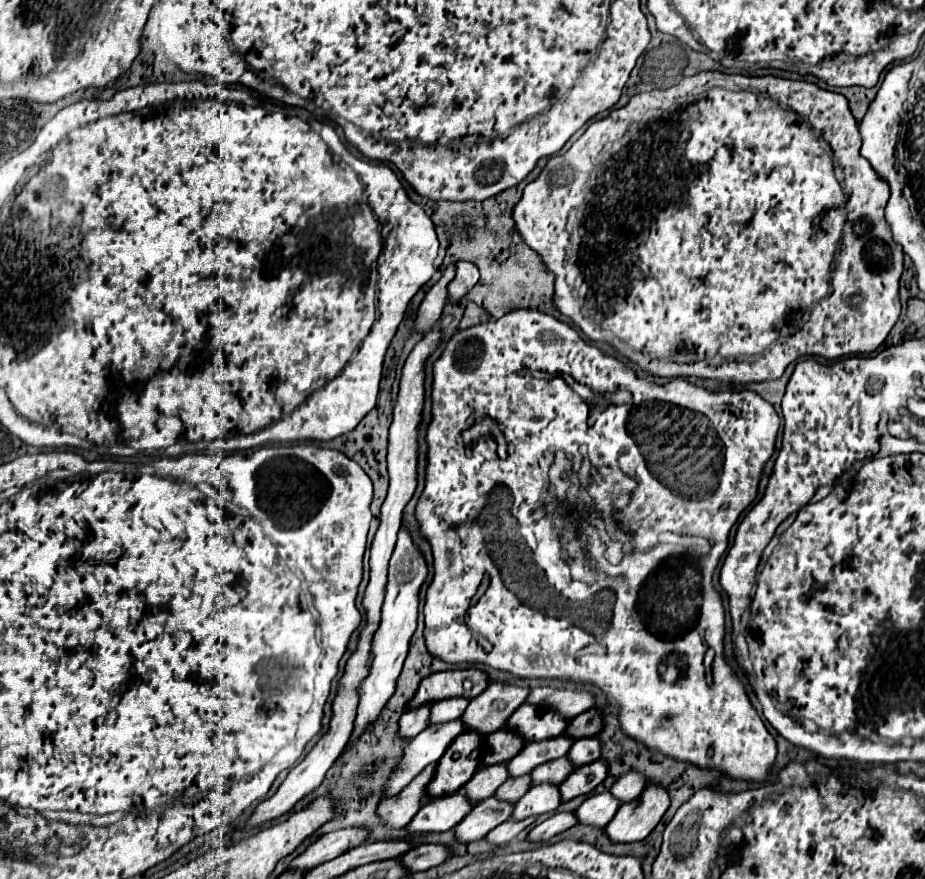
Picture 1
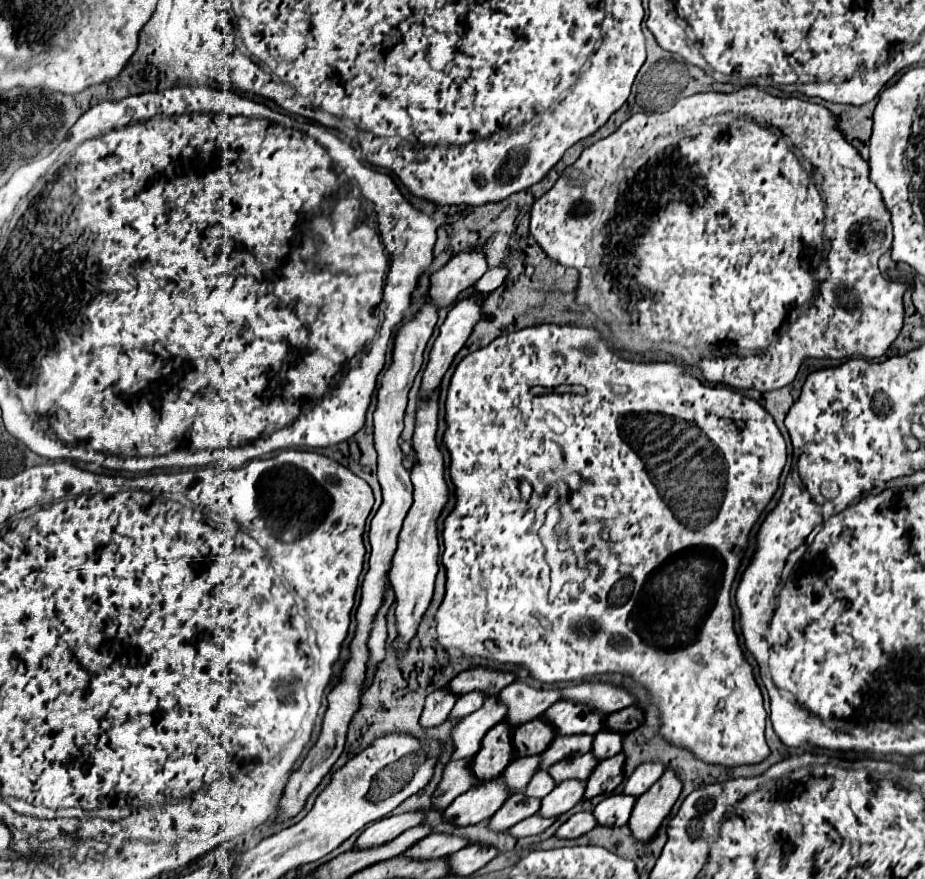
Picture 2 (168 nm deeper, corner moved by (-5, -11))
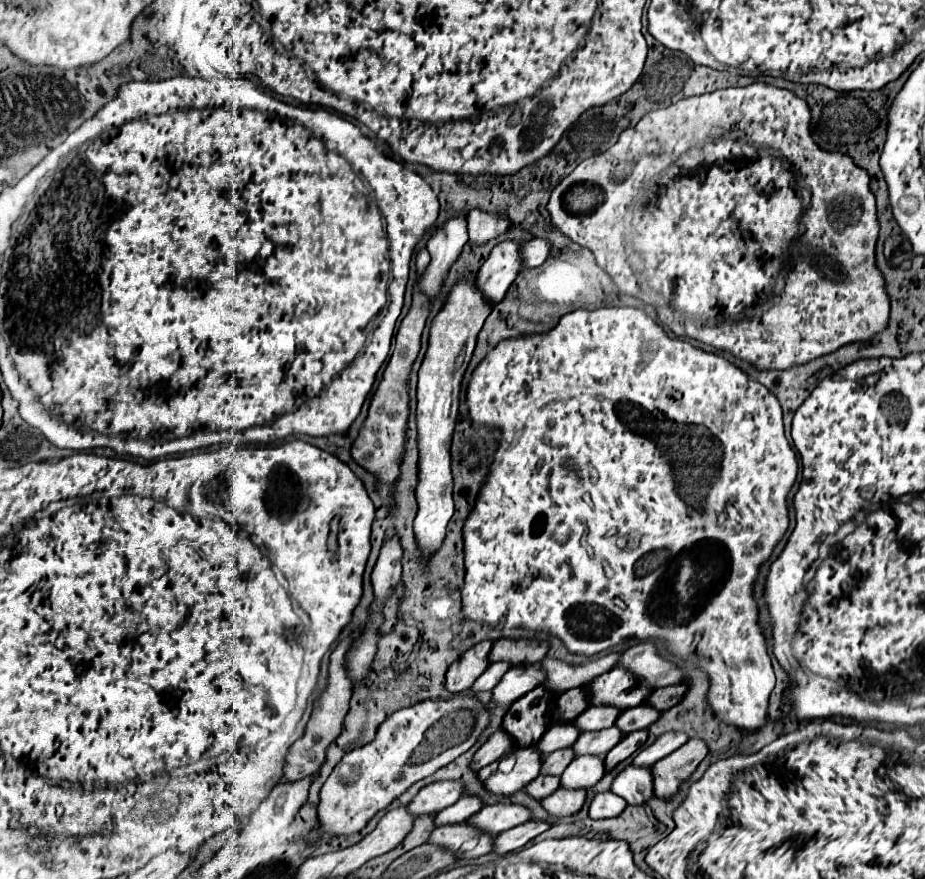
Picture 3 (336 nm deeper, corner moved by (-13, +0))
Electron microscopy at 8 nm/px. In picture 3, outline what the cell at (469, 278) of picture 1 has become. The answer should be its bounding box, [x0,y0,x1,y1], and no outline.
[519,239,549,267]

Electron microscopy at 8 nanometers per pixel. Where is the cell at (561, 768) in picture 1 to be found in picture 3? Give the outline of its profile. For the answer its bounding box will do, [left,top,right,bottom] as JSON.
[573,727,623,755]

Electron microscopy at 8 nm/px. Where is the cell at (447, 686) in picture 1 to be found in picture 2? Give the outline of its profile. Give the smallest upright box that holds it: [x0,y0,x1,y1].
[449,666,515,696]

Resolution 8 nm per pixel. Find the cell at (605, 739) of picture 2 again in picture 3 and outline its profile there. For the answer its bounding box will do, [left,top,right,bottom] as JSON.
[615,705,659,735]

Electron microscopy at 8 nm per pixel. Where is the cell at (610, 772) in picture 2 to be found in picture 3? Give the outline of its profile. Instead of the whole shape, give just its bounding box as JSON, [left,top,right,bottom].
[605,731,647,771]

